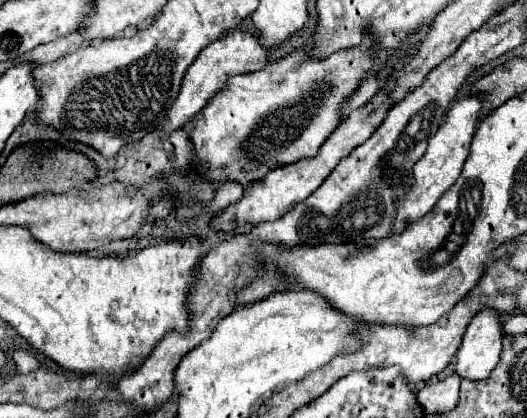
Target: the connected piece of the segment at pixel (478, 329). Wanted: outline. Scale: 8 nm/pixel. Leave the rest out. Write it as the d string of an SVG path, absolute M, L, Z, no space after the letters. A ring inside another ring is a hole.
M484 307L470 321L462 345L456 353L456 371L464 379L480 381L500 361L502 351L502 323L496 309Z

